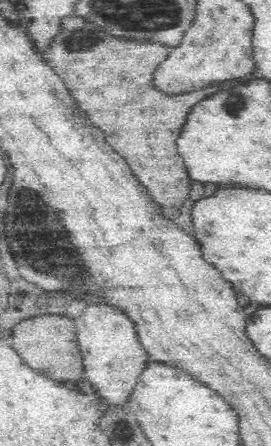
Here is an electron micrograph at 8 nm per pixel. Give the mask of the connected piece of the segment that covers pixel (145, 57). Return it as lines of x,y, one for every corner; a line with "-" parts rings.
76,16
62,18
59,30
56,38
41,52
43,59
62,76
78,108
86,112
88,122
106,134
106,142
112,150
128,162
140,184
162,206
162,214
168,220
178,218
192,180
174,142
180,136
192,106
218,92
218,88
226,88
226,84
222,82
200,92
190,92
188,102
184,102
184,98
174,98
168,102
170,106
166,106
168,96
152,88
154,68
168,56
164,46
114,38
96,24
84,22

